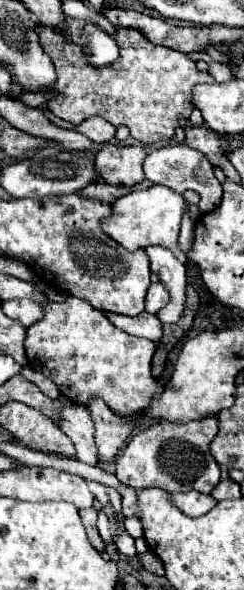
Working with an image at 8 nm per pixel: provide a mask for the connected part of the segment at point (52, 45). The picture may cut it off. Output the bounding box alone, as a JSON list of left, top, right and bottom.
[37,17,215,143]

